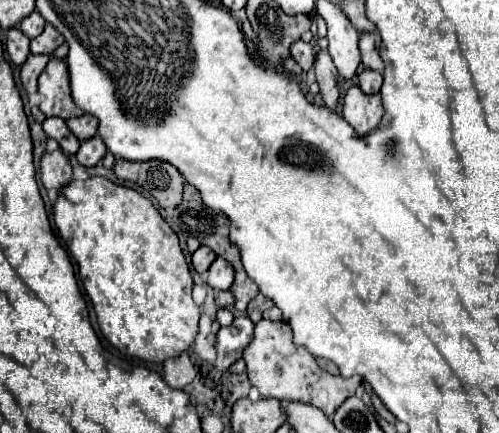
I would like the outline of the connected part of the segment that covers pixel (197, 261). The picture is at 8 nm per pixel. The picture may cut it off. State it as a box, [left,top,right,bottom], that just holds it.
[193,247,215,275]

